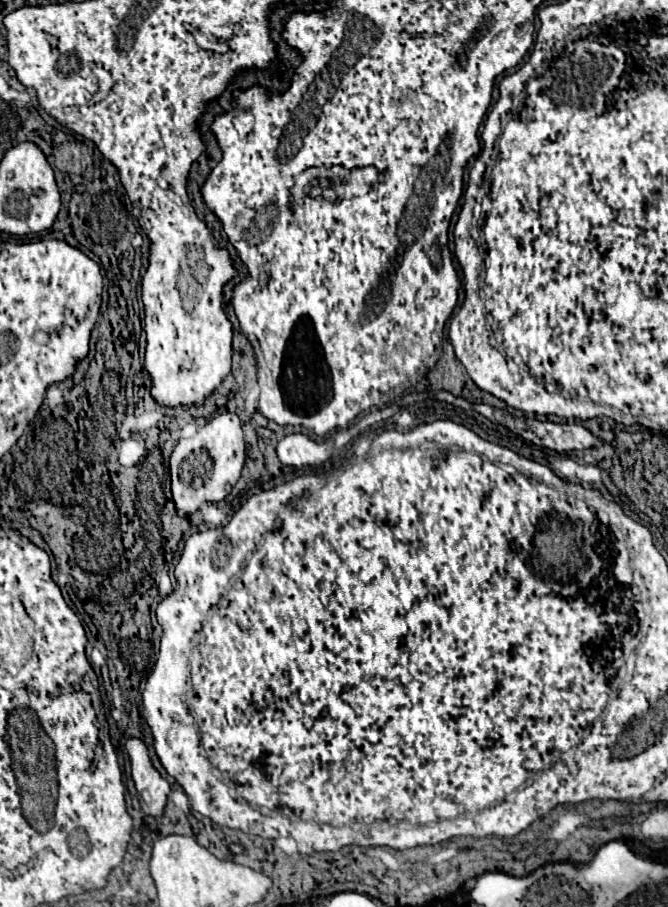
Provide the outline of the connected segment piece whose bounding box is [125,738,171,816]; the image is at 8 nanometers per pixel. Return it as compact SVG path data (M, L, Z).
M129 738L125 748L131 760L131 776L133 776L139 800L143 802L141 808L149 816L161 816L171 788L169 782L153 768L149 750L141 738Z

